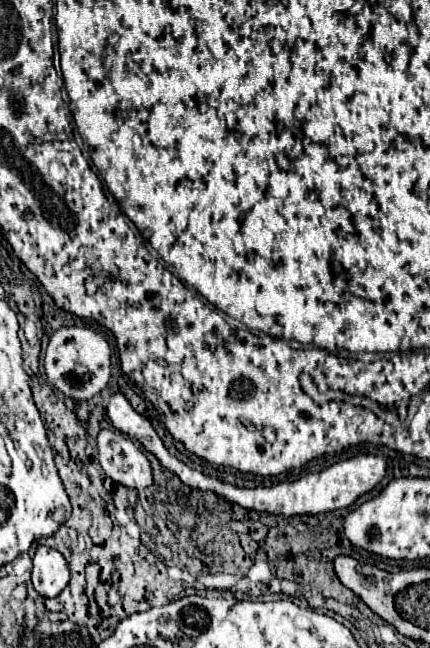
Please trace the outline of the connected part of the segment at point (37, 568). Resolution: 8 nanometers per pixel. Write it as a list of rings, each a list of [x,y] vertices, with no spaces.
[[[39,546],[33,558],[33,586],[45,598],[55,598],[69,582],[69,566],[63,554]]]

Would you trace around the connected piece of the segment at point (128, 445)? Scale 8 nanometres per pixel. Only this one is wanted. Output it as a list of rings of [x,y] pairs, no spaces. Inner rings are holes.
[[[101,430],[97,436],[103,472],[117,484],[143,490],[153,484],[153,470],[137,444],[117,430]]]

